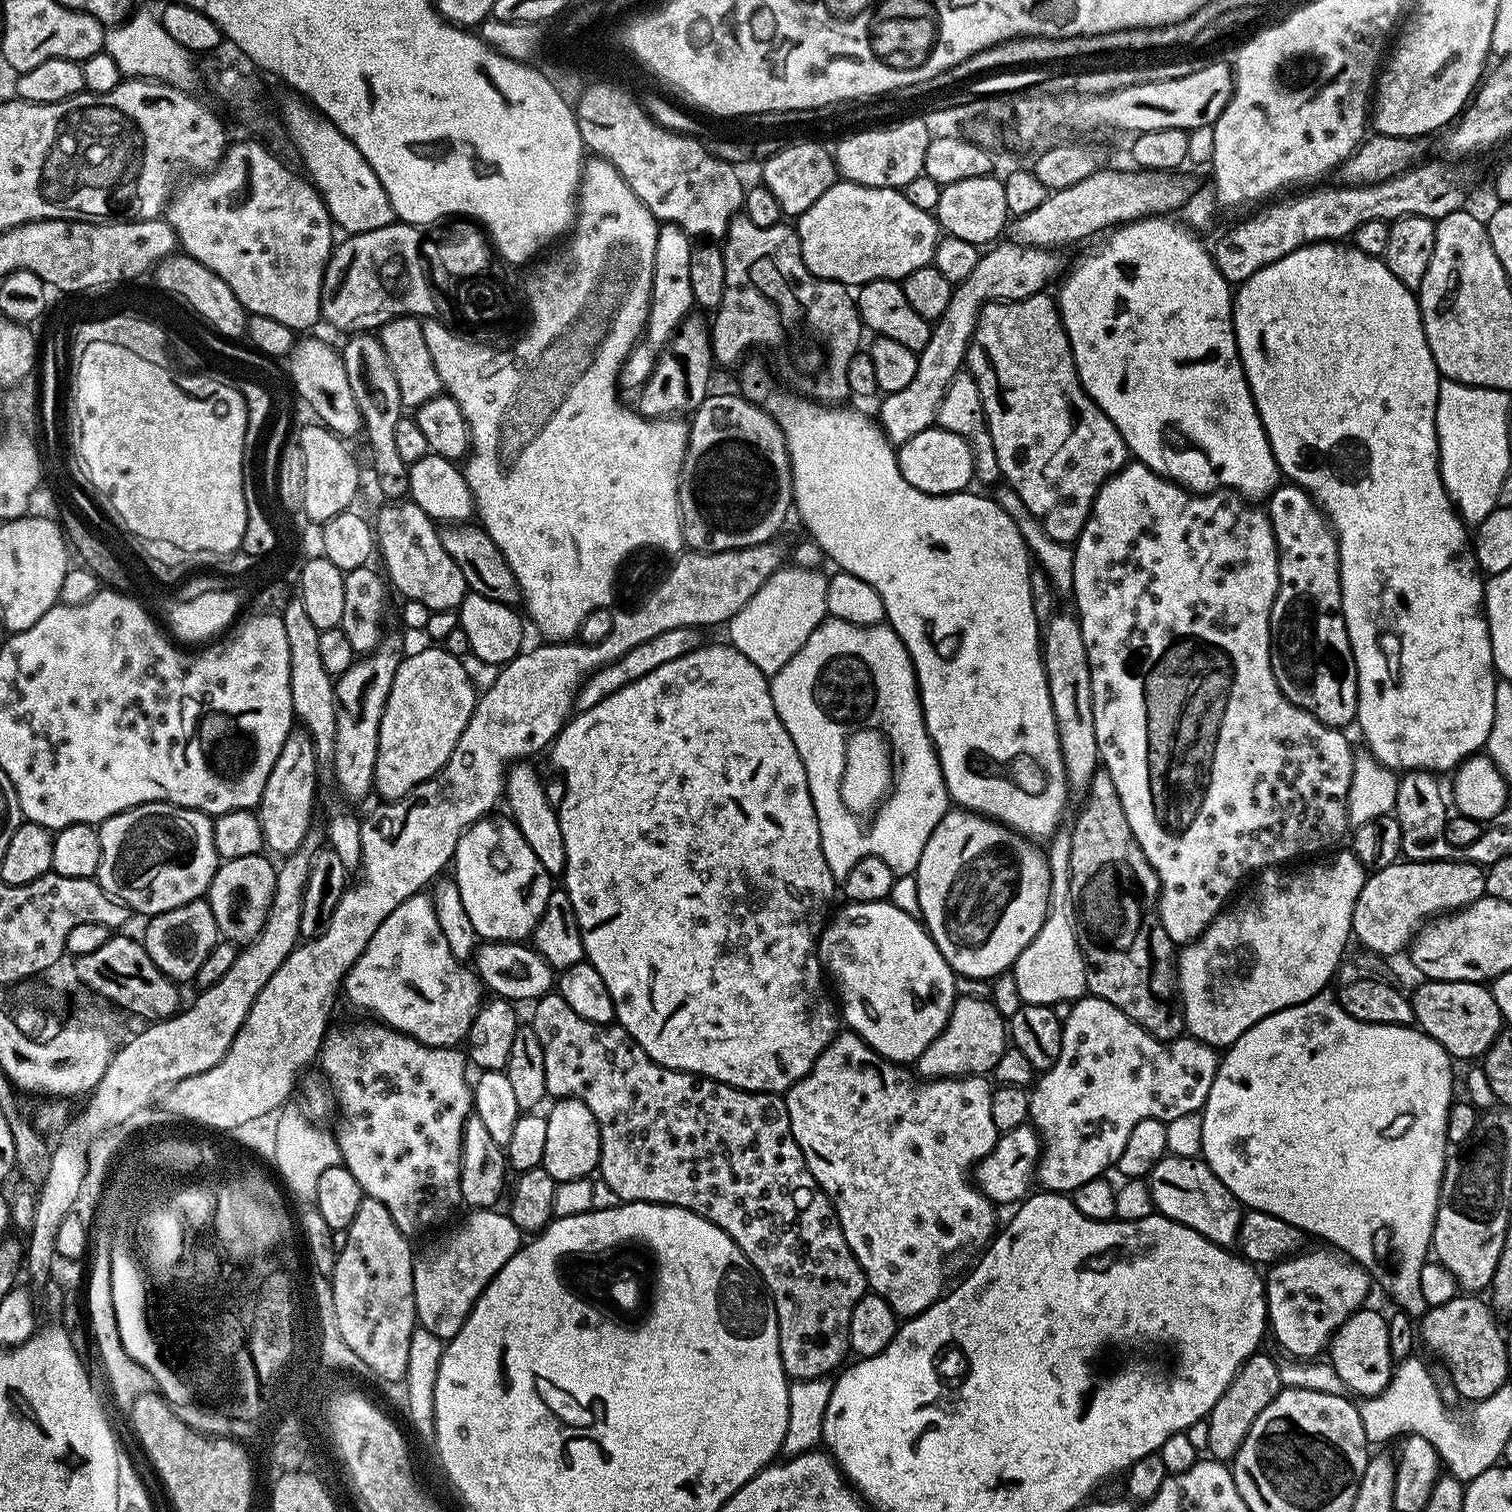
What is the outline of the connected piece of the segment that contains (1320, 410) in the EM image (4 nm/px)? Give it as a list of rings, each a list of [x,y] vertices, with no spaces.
[[[1344,242],[1307,244],[1286,254],[1286,258],[1278,258],[1278,262],[1270,262],[1270,266],[1258,270],[1235,289],[1232,321],[1244,377],[1248,379],[1276,465],[1291,483],[1305,488],[1311,494],[1312,499],[1324,509],[1324,515],[1336,533],[1340,547],[1342,610],[1358,682],[1355,723],[1360,724],[1360,732],[1368,743],[1367,751],[1378,763],[1401,773],[1451,773],[1465,759],[1475,756],[1485,747],[1490,726],[1493,725],[1494,690],[1498,677],[1490,646],[1488,618],[1484,615],[1486,580],[1476,564],[1476,555],[1472,553],[1469,529],[1448,497],[1440,473],[1436,411],[1442,377],[1436,369],[1434,354],[1430,354],[1430,346],[1426,342],[1417,293],[1402,286],[1402,282],[1390,274],[1381,257],[1366,254]]]

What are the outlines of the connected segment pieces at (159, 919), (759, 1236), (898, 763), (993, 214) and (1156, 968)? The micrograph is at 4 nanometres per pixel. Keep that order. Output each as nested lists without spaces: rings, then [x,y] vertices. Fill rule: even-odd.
[[[204,898],[186,902],[186,906],[178,906],[174,910],[166,910],[151,917],[145,924],[148,925],[144,928],[142,943],[146,954],[150,954],[150,962],[154,962],[154,966],[158,966],[162,974],[177,982],[195,981],[198,966],[206,962],[206,954],[214,950],[220,936],[218,926],[214,922],[214,914]]]
[[[559,994],[541,996],[535,1001],[533,1008],[536,1009],[532,1012],[530,1027],[534,1030],[534,1034],[538,1034],[538,1043],[542,1045],[542,1058],[546,1065],[546,1090],[549,1094],[557,1092],[555,1094],[557,1097],[581,1100],[586,1102],[586,1106],[590,1106],[590,1114],[594,1114],[600,1131],[598,1176],[604,1179],[605,1186],[616,1195],[615,1199],[620,1202],[637,1200],[651,1204],[677,1204],[680,1208],[690,1210],[714,1222],[714,1226],[722,1229],[736,1243],[738,1250],[742,1250],[744,1257],[752,1263],[752,1268],[759,1274],[768,1295],[772,1298],[772,1305],[776,1308],[778,1318],[784,1373],[793,1381],[818,1379],[827,1377],[830,1374],[828,1372],[835,1373],[845,1363],[844,1355],[849,1355],[850,1314],[854,1314],[854,1306],[858,1306],[858,1302],[869,1291],[868,1279],[864,1276],[862,1266],[858,1266],[858,1258],[854,1258],[846,1242],[846,1234],[842,1234],[842,1226],[838,1222],[832,1201],[818,1186],[814,1174],[810,1174],[806,1166],[806,1158],[798,1142],[794,1142],[794,1134],[790,1130],[790,1114],[786,1110],[783,1095],[774,1092],[747,1092],[717,1080],[695,1076],[692,1072],[675,1072],[673,1068],[662,1066],[648,1057],[646,1050],[642,1050],[642,1046],[634,1042],[634,1038],[625,1028],[615,1023],[595,1024],[578,1018],[578,1014],[570,1010],[570,1006]]]
[[[825,618],[814,630],[814,634],[806,638],[806,646],[802,646],[802,650],[798,650],[798,654],[794,654],[794,658],[790,658],[786,666],[782,666],[782,670],[771,673],[770,687],[774,698],[774,710],[778,710],[778,718],[782,718],[782,726],[786,734],[790,734],[790,739],[798,749],[798,758],[802,758],[802,766],[806,766],[806,778],[810,786],[814,810],[818,814],[822,854],[826,858],[826,866],[830,866],[830,874],[837,882],[843,882],[846,874],[862,858],[871,856],[882,858],[882,862],[886,862],[886,866],[890,866],[890,870],[897,875],[895,884],[891,887],[889,900],[911,916],[919,917],[918,884],[913,873],[922,858],[922,850],[926,850],[926,842],[930,834],[934,834],[934,826],[938,826],[938,822],[942,822],[942,818],[949,812],[950,801],[946,782],[942,778],[942,766],[938,762],[932,739],[926,730],[924,711],[920,705],[920,691],[916,685],[916,671],[902,638],[898,638],[898,634],[888,627],[887,623],[858,626],[850,622]]]
[[[993,174],[943,185],[934,215],[947,235],[962,238],[962,242],[988,246],[999,241],[1010,223],[1003,179]]]
[[[1097,771],[1096,776],[1092,780],[1092,785],[1089,786],[1086,793],[1086,799],[1088,801],[1085,802],[1084,810],[1081,812],[1080,817],[1077,818],[1076,825],[1072,824],[1070,828],[1072,832],[1070,874],[1072,877],[1070,878],[1069,898],[1075,921],[1077,942],[1080,943],[1081,953],[1084,955],[1084,961],[1087,964],[1087,991],[1093,996],[1118,1006],[1118,1010],[1122,1010],[1122,1014],[1126,1014],[1131,1020],[1138,1022],[1138,1026],[1142,1026],[1154,1038],[1165,1042],[1179,1040],[1181,1036],[1185,1035],[1186,1029],[1184,1027],[1184,1013],[1178,1003],[1174,945],[1172,939],[1166,934],[1166,930],[1162,930],[1162,922],[1160,921],[1160,879],[1146,858],[1146,854],[1142,852],[1142,846],[1136,841],[1134,830],[1130,828],[1130,822],[1126,820],[1126,814],[1122,810],[1122,802],[1118,798],[1118,790],[1114,788],[1114,782],[1107,771]]]

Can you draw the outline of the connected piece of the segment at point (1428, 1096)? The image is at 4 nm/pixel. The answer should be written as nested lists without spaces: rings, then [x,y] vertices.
[[[1321,994],[1298,1006],[1278,1010],[1262,1018],[1262,1022],[1254,1022],[1254,1026],[1250,1026],[1250,1030],[1246,1030],[1242,1038],[1228,1045],[1219,1057],[1214,1086],[1210,1086],[1210,1094],[1202,1109],[1202,1158],[1208,1163],[1210,1170],[1218,1174],[1226,1190],[1230,1190],[1230,1194],[1234,1194],[1234,1198],[1245,1209],[1274,1214],[1274,1218],[1282,1218],[1282,1222],[1298,1226],[1298,1230],[1309,1237],[1317,1236],[1320,1239],[1317,1241],[1331,1246],[1364,1268],[1375,1283],[1377,1280],[1388,1291],[1389,1298],[1396,1303],[1395,1307],[1399,1311],[1405,1312],[1407,1316],[1420,1318],[1430,1307],[1426,1298],[1422,1298],[1422,1266],[1430,1260],[1444,1165],[1450,1159],[1448,1112],[1454,1103],[1454,1060],[1439,1042],[1420,1028],[1362,1022],[1346,1014],[1335,995],[1328,995]]]

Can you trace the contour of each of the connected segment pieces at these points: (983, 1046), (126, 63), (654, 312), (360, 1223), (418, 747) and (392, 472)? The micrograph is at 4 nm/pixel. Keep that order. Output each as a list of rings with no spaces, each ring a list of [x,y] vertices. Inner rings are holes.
[[[961,996],[942,1034],[930,1046],[926,1046],[923,1054],[914,1061],[914,1068],[924,1080],[988,1074],[995,1069],[998,1058],[1002,1058],[1009,1040],[1006,1017],[995,1008],[991,999]]]
[[[133,11],[121,24],[113,24],[104,33],[103,52],[110,54],[118,65],[121,77],[161,80],[164,84],[187,85],[192,76],[193,53],[188,52],[160,25],[159,19],[148,12]]]
[[[661,223],[658,230],[658,246],[654,250],[654,282],[650,290],[647,339],[659,346],[667,345],[678,326],[694,308],[694,290],[690,290],[690,254],[694,247],[693,237],[678,226]]]
[[[366,1198],[358,1206],[358,1214],[354,1214],[354,1222],[350,1222],[344,1238],[344,1246],[342,1242],[330,1277],[338,1332],[373,1377],[376,1375],[380,1380],[390,1380],[386,1382],[403,1381],[410,1362],[410,1338],[418,1327],[412,1273],[414,1251],[408,1245],[411,1244],[409,1237],[398,1230],[394,1218],[390,1218],[390,1212],[382,1206],[382,1202]]]
[[[430,646],[434,648],[424,648],[421,650],[421,652],[412,652],[403,657],[400,661],[400,665],[398,666],[398,670],[394,674],[394,686],[390,686],[390,698],[386,698],[386,710],[382,710],[382,722],[378,726],[378,758],[376,759],[376,774],[374,777],[374,792],[375,795],[380,795],[379,798],[381,801],[384,802],[391,802],[394,800],[397,800],[398,798],[402,798],[406,794],[410,794],[410,790],[414,790],[414,786],[418,786],[422,782],[426,782],[430,779],[432,776],[438,775],[440,771],[442,770],[442,766],[445,764],[445,762],[450,758],[450,754],[454,750],[454,746],[458,742],[458,738],[464,733],[466,730],[466,726],[470,722],[470,718],[472,717],[472,711],[474,710],[474,706],[476,705],[476,701],[478,699],[478,688],[475,688],[474,685],[472,685],[472,680],[470,677],[468,677],[468,672],[466,669],[464,669],[464,663],[465,661],[461,659],[461,657],[455,656],[454,654],[450,654],[446,651],[446,649],[443,646]]]
[[[352,334],[347,337],[348,345],[342,348],[346,378],[350,378],[350,390],[354,390],[354,402],[362,414],[363,435],[368,435],[368,448],[372,451],[372,468],[376,471],[376,480],[380,483],[380,492],[389,501],[396,502],[408,496],[408,465],[398,455],[394,443],[394,430],[405,415],[402,394],[398,394],[398,381],[394,379],[394,370],[390,370],[390,358],[382,348],[379,335]]]

